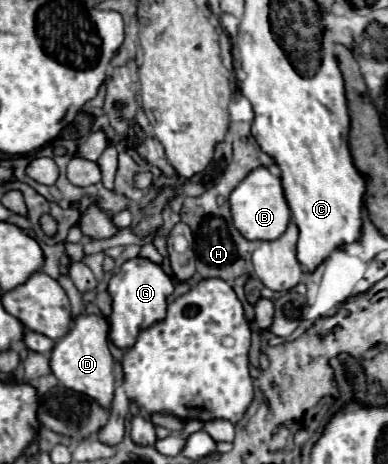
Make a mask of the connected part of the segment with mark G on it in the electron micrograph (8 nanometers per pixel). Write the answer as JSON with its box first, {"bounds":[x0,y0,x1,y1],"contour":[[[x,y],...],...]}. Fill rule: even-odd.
{"bounds":[108,257,173,349],"contour":[[[143,257],[125,261],[119,273],[115,273],[109,281],[109,295],[113,299],[113,313],[108,317],[111,323],[109,339],[121,349],[133,347],[143,329],[165,319],[167,297],[171,293],[173,293],[173,279],[161,269],[161,265]]]}

